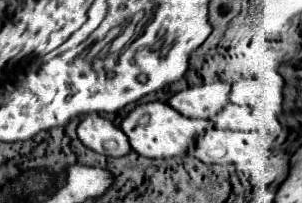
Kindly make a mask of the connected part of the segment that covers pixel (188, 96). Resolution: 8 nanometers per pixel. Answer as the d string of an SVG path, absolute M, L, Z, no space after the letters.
M217 81L183 89L169 97L169 105L191 119L211 119L229 103L229 83Z

